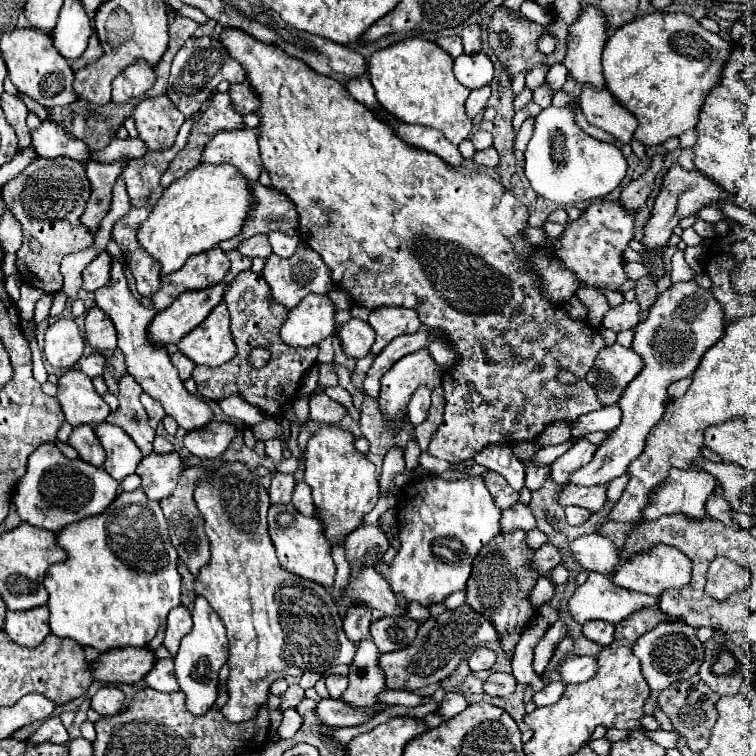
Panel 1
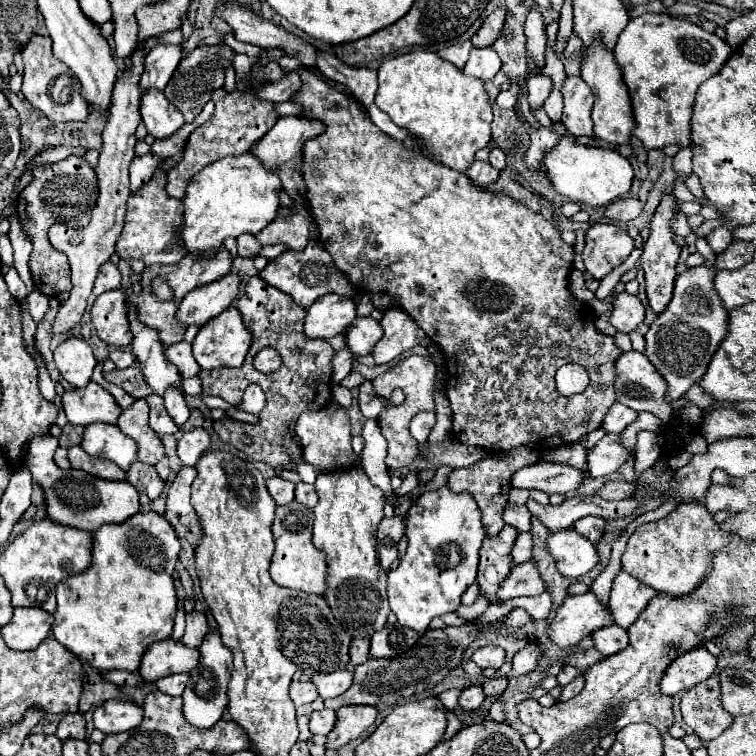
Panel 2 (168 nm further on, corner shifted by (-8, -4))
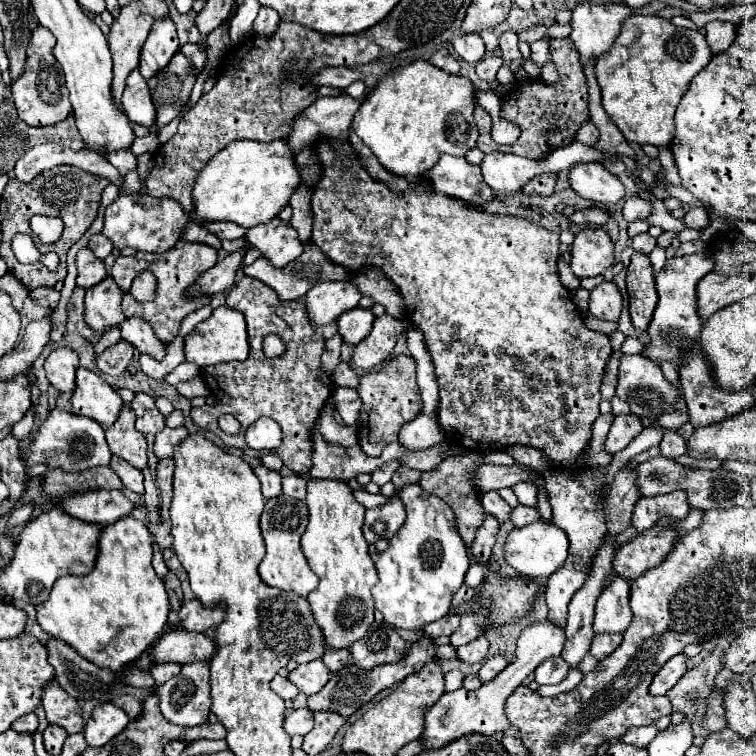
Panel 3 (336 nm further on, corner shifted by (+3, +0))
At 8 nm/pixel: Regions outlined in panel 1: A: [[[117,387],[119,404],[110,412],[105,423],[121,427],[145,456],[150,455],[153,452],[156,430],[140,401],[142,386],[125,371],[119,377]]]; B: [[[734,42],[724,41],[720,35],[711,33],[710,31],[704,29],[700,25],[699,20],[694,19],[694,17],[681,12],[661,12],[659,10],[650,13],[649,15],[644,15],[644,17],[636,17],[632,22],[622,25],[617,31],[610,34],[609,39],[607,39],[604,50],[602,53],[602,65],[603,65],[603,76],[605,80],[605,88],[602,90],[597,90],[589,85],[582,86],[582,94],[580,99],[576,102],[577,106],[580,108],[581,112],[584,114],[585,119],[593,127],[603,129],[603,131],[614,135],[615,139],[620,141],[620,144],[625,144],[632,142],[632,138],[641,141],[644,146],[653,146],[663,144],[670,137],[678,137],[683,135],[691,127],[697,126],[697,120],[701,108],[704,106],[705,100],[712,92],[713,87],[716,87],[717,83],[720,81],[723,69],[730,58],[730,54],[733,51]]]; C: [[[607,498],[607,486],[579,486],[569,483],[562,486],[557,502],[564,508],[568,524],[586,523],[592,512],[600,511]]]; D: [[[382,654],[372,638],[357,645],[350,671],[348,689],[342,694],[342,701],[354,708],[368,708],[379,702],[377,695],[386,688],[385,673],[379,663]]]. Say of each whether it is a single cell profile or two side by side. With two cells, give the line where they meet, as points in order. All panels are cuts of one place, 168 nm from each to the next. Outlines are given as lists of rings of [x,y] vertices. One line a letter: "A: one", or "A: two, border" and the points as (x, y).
A: one
B: two, border (605, 87), (637, 121), (633, 137)
C: two, border (564, 508), (569, 505), (578, 505), (587, 508), (591, 512)
D: one

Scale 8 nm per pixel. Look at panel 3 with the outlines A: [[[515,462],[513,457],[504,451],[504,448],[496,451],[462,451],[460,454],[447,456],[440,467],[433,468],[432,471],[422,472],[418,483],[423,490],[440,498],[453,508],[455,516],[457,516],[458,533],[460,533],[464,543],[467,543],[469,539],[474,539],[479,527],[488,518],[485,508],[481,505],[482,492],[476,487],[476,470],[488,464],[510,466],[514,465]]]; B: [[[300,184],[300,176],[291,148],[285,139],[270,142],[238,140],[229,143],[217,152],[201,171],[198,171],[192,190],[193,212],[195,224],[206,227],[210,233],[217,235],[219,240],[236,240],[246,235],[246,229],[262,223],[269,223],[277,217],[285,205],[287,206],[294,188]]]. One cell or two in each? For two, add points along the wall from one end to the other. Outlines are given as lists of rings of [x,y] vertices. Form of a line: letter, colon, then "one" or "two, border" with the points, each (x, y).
A: one
B: two, border (205, 226), (216, 221), (229, 221), (242, 226), (245, 230)

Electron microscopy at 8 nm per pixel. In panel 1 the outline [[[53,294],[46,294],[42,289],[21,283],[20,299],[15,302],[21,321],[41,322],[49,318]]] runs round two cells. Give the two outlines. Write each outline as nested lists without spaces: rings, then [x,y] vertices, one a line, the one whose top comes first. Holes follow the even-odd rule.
[[[23,282],[21,283],[20,299],[18,299],[19,301],[15,302],[18,309],[18,317],[20,317],[21,321],[32,322],[34,315],[33,310],[38,302],[37,300],[40,299],[43,294],[46,294],[46,292],[42,291],[42,289],[30,287]]]
[[[43,294],[40,299],[38,299],[35,309],[33,310],[33,320],[32,322],[41,322],[43,319],[49,318],[49,311],[52,306],[53,294]]]

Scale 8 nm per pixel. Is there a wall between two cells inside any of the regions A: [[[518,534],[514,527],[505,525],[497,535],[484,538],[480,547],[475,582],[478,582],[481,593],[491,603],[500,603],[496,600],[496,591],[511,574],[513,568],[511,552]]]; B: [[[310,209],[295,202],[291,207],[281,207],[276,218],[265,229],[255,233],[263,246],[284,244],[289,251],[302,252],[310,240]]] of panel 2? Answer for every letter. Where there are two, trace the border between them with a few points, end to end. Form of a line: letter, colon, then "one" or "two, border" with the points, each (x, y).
A: one
B: one

